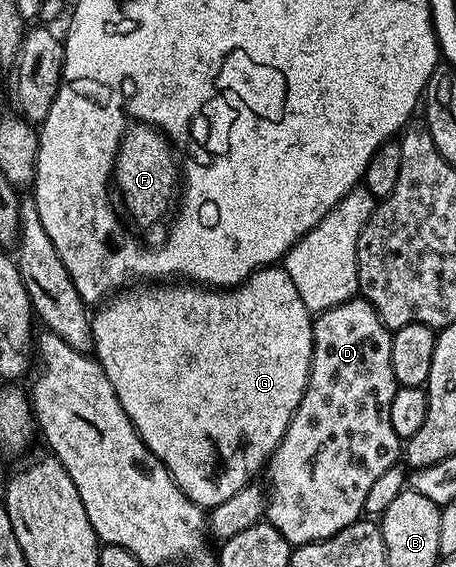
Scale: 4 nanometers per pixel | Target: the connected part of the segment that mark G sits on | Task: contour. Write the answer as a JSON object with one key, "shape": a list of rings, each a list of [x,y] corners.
{"shape":[[[273,264],[262,270],[255,270],[247,280],[231,288],[209,288],[199,284],[180,284],[184,286],[168,286],[172,284],[147,285],[132,284],[112,295],[99,307],[100,310],[91,315],[92,335],[94,336],[94,357],[106,372],[110,384],[114,384],[114,392],[138,436],[162,460],[162,464],[170,472],[173,480],[180,485],[190,500],[194,500],[205,508],[213,508],[223,501],[229,500],[236,492],[247,486],[256,477],[255,474],[265,469],[268,458],[278,448],[302,396],[306,392],[306,384],[312,367],[312,323],[314,315],[302,304],[302,296],[298,296],[298,288],[294,288],[294,280],[279,265]]]}

